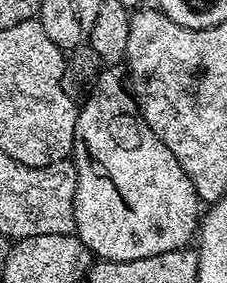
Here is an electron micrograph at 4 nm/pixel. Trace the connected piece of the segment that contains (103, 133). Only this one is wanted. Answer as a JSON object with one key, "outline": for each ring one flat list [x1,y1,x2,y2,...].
{"outline":[[115,68,104,69,95,82,95,89,78,107,73,151,77,172,75,233,96,259,108,262,141,260,182,250,190,243,187,242,190,238,192,241,196,237,201,225,201,203,195,186,181,168,177,156,165,148,163,141,143,119,138,101,125,85,124,75,119,75,119,72]]}

